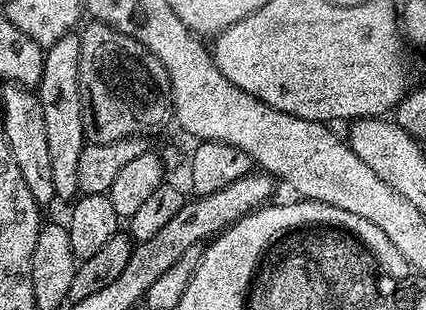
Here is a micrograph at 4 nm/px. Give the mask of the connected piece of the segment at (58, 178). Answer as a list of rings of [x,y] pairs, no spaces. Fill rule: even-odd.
[[[70,31],[62,38],[58,38],[58,42],[47,45],[42,78],[38,85],[38,95],[42,102],[42,118],[46,122],[46,143],[50,149],[50,171],[54,178],[57,201],[75,201],[80,192],[78,154],[82,154],[86,143],[86,113],[78,78],[79,57],[80,37],[75,31]]]

